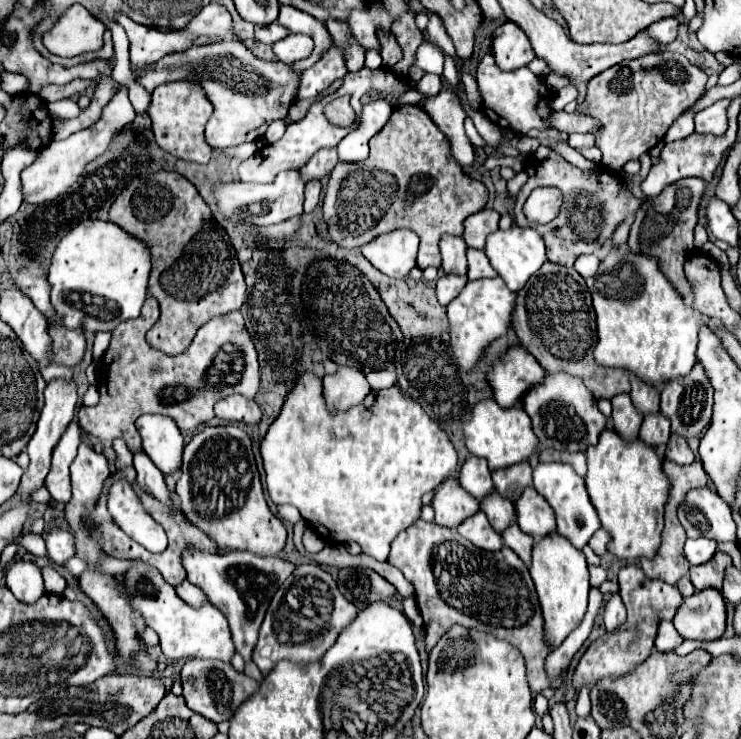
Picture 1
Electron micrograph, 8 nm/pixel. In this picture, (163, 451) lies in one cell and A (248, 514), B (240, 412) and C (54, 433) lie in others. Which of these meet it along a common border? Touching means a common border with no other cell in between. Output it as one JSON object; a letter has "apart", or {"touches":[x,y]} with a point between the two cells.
{"A":{"touches":[181,457]},"B":"apart","C":"apart"}

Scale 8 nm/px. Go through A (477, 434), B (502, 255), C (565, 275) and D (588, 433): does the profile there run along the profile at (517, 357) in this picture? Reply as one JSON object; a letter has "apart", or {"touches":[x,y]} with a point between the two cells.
{"A":{"touches":[501,405]},"B":"apart","C":{"touches":[534,357]},"D":{"touches":[532,386]}}

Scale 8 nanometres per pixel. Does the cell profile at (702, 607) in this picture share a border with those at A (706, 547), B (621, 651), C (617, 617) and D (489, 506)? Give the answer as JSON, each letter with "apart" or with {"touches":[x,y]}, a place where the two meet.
{"A":"apart","B":{"touches":[677,609]},"C":"apart","D":"apart"}

